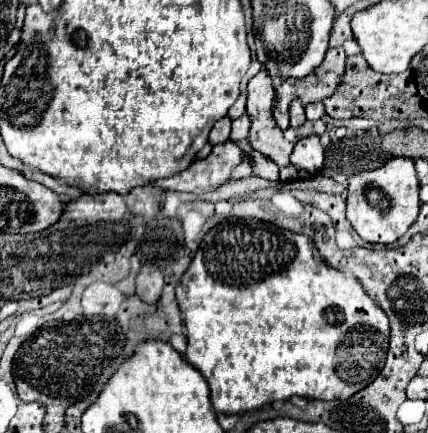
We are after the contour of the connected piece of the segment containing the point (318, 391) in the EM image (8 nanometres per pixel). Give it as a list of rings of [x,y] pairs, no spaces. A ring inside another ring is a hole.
[[[229,219],[225,223],[219,223],[215,229],[211,229],[203,243],[199,245],[199,251],[183,275],[179,287],[177,287],[177,303],[183,311],[183,323],[187,331],[187,351],[185,359],[201,371],[205,381],[211,389],[211,403],[215,413],[223,415],[239,415],[249,413],[255,409],[261,409],[263,405],[271,405],[275,401],[287,401],[293,395],[305,397],[305,399],[323,399],[323,401],[335,401],[335,399],[349,399],[357,391],[365,389],[369,381],[373,381],[381,369],[385,367],[387,349],[389,349],[389,321],[387,315],[375,305],[375,301],[365,293],[361,283],[355,277],[349,277],[341,271],[329,269],[325,261],[321,259],[319,251],[313,245],[313,239],[307,235],[297,235],[279,227],[273,227],[269,223],[261,223],[257,219]]]

